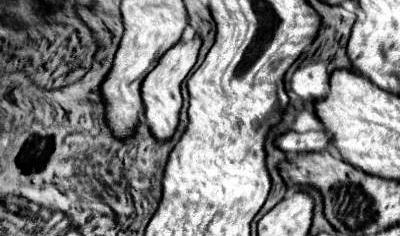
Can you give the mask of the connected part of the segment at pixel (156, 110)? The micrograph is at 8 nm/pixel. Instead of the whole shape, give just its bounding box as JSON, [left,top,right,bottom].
[142,35,202,141]

